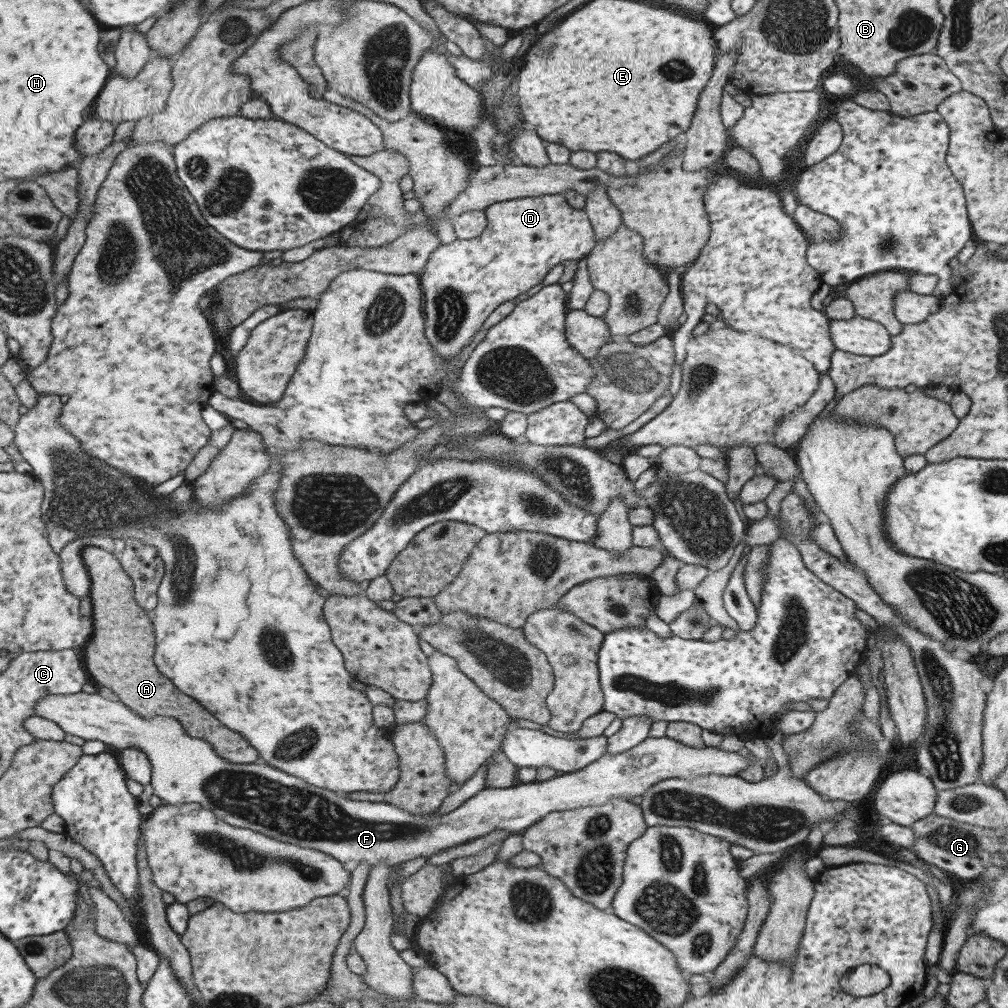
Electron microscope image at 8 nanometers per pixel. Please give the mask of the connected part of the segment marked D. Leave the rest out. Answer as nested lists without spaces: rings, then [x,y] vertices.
[[[563,194],[539,195],[534,197],[523,197],[503,202],[496,202],[495,204],[486,206],[483,210],[485,217],[485,227],[477,236],[467,240],[453,240],[449,244],[437,246],[433,252],[429,253],[429,258],[423,266],[423,272],[419,274],[419,279],[422,280],[423,289],[423,314],[426,314],[426,337],[432,344],[434,351],[445,361],[445,364],[451,364],[451,361],[458,355],[461,347],[464,347],[474,336],[476,330],[483,324],[483,321],[491,315],[497,306],[506,301],[513,301],[517,296],[523,294],[533,288],[535,284],[543,281],[545,275],[555,266],[564,261],[581,261],[589,254],[591,248],[595,244],[595,234],[591,229],[590,222],[583,210],[575,210],[565,203]]]

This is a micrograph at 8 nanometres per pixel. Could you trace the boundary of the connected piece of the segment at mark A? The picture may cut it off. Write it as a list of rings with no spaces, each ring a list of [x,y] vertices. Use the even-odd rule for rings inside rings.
[[[97,546],[87,547],[83,558],[92,580],[91,598],[95,636],[83,647],[84,660],[91,678],[104,687],[110,688],[119,700],[131,707],[145,719],[169,716],[181,721],[185,731],[193,737],[205,740],[213,747],[219,757],[235,764],[251,764],[261,757],[243,734],[223,725],[209,710],[205,710],[195,698],[177,690],[177,686],[165,678],[155,666],[155,628],[151,618],[135,596],[134,579],[126,571],[122,560],[111,552]],[[133,628],[133,630],[125,630]]]

